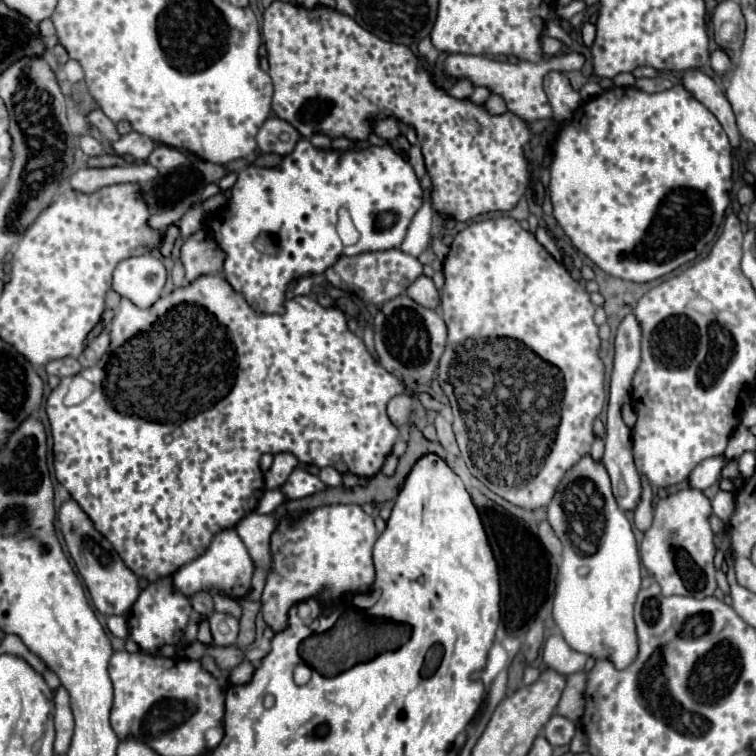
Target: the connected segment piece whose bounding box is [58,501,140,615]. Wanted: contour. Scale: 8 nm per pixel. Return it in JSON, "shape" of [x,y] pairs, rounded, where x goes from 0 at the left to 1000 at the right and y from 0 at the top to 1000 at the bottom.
{"shape":[[[87,663],[79,671],[77,692],[79,692],[79,702],[85,708],[85,716],[90,721],[90,729],[101,745],[103,758],[108,761],[108,766],[119,782],[119,790],[122,790],[127,806],[135,813],[167,813],[185,784],[183,763],[164,747],[159,734],[148,726],[146,716],[124,700],[122,689],[116,689],[116,681],[101,668],[101,663]]]}

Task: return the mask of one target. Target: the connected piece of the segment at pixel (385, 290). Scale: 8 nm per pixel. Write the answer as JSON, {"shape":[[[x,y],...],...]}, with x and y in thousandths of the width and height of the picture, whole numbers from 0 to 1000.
{"shape":[[[511,329],[511,332],[497,332],[497,335],[476,335],[468,340],[450,340],[450,345],[444,345],[444,351],[439,356],[434,356],[431,369],[455,385],[471,388],[474,393],[479,393],[479,398],[484,396],[487,401],[508,401],[516,398],[519,393],[532,390],[542,374],[548,374],[553,366],[558,364],[558,348],[529,332],[529,329]]]}

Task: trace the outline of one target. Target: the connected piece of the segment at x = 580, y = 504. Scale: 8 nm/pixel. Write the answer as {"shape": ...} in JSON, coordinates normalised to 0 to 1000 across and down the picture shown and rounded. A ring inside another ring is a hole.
{"shape":[[[772,602],[746,628],[741,647],[725,668],[725,692],[746,721],[730,808],[738,832],[751,853],[765,864],[772,864],[788,874],[807,874],[817,888],[828,885],[844,866],[844,840],[836,806],[847,782],[847,737],[833,689],[810,657],[804,626],[796,612],[786,612],[780,602]]]}

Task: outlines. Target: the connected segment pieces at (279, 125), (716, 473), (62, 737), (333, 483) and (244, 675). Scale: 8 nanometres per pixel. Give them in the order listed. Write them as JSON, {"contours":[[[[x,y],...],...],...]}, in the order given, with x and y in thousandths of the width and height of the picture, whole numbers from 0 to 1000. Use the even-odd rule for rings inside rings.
{"contours":[[[[357,155],[344,168],[339,187],[341,187],[341,197],[347,202],[362,200],[368,205],[384,205],[389,200],[392,189],[397,187],[397,176],[381,160]]],[[[942,604],[937,610],[929,610],[910,628],[910,644],[931,649],[934,644],[939,644],[950,636],[955,618],[958,618],[958,604]]],[[[85,909],[74,911],[71,933],[74,933],[74,943],[71,943],[71,959],[74,959],[71,993],[77,999],[85,999],[93,991],[93,980],[95,980],[95,970],[98,970],[98,948],[95,948],[95,938],[93,938],[93,919]]],[[[429,618],[421,631],[423,631],[423,636],[426,636],[429,642],[434,642],[434,644],[450,644],[450,642],[452,642],[452,626],[447,626],[447,623],[439,620],[439,618]]],[[[320,874],[312,885],[304,888],[304,903],[310,906],[323,906],[323,903],[331,903],[333,893],[336,893],[339,882],[331,877],[331,874]]]]}

